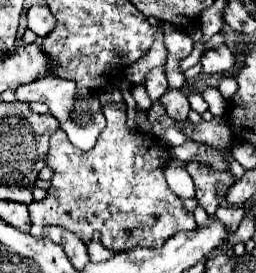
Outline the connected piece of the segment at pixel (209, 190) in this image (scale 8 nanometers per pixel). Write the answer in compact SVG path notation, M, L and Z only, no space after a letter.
M186 161L182 165L194 179L196 197L208 197L208 207L218 209L218 205L224 201L230 187L234 185L234 175L228 169L218 171L200 161Z

